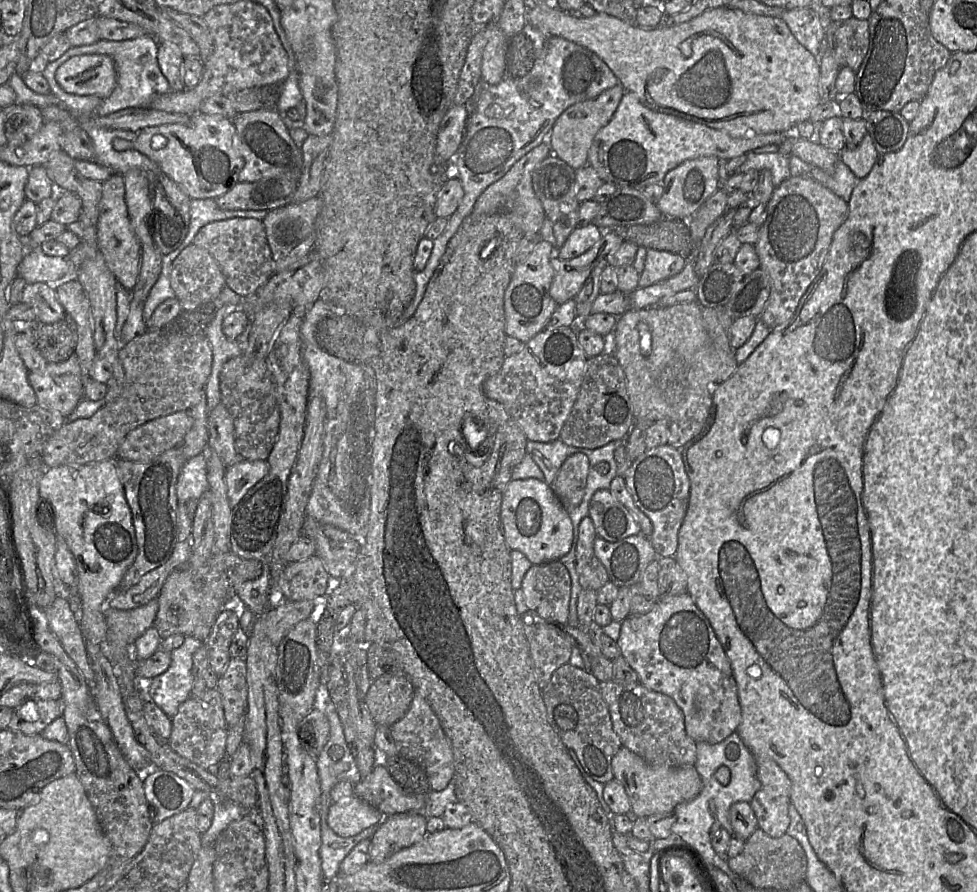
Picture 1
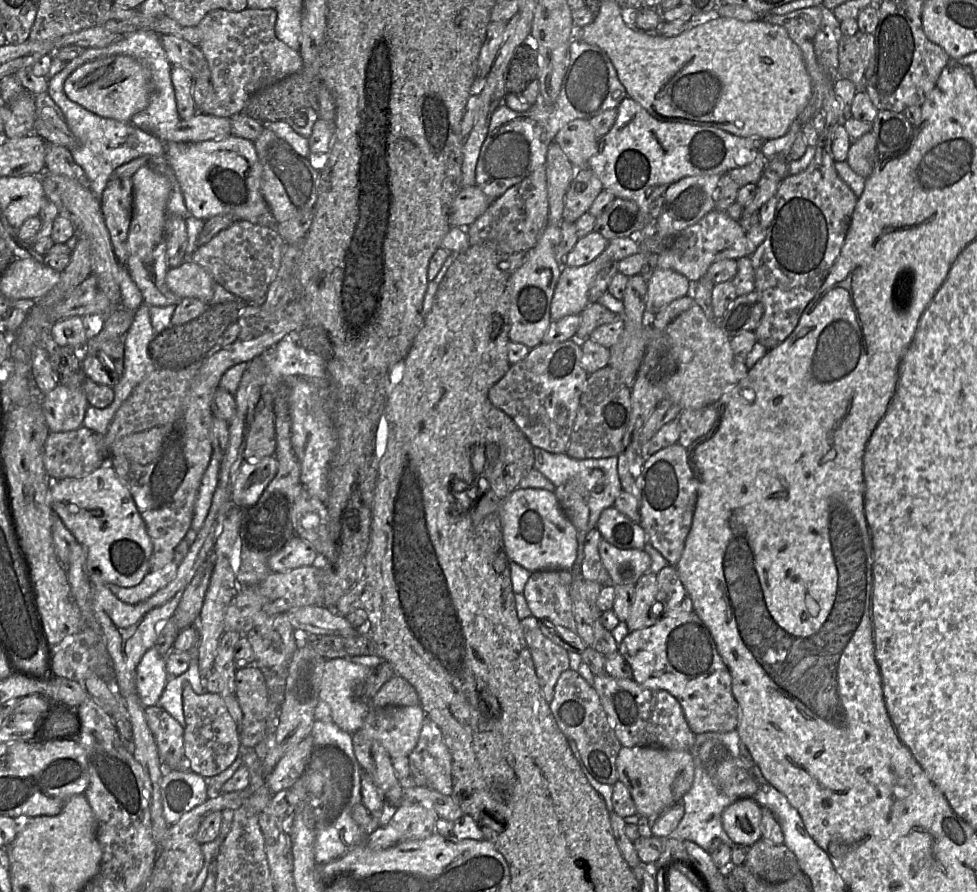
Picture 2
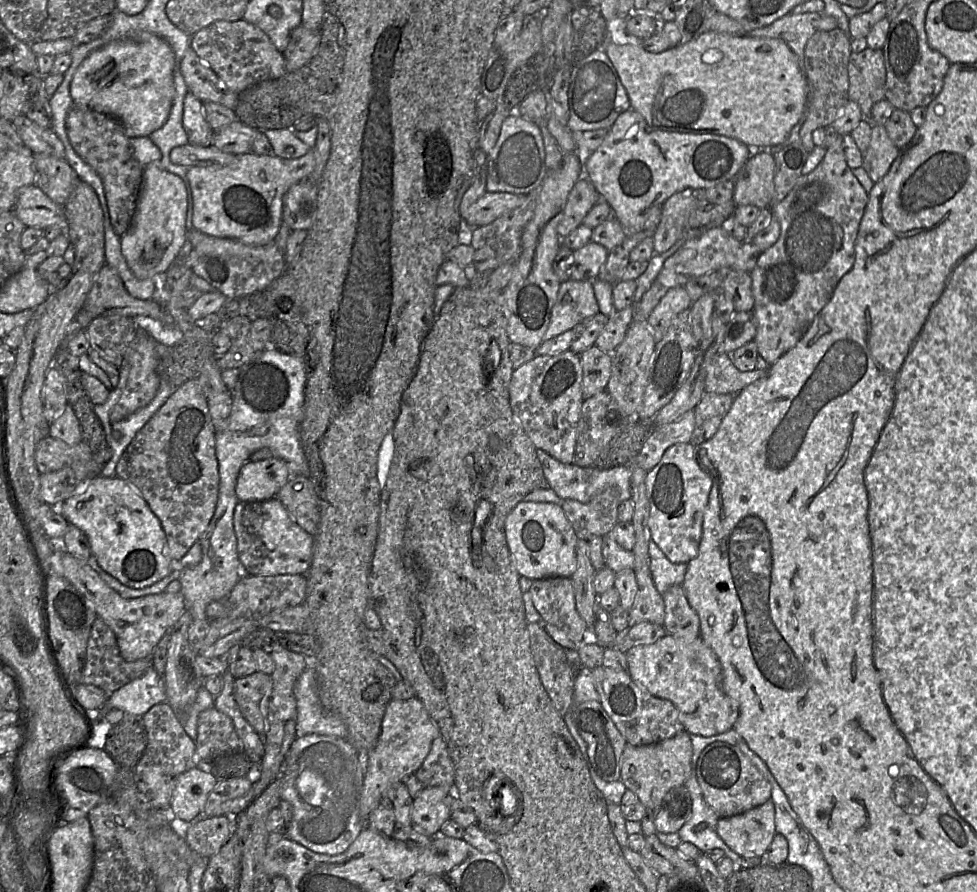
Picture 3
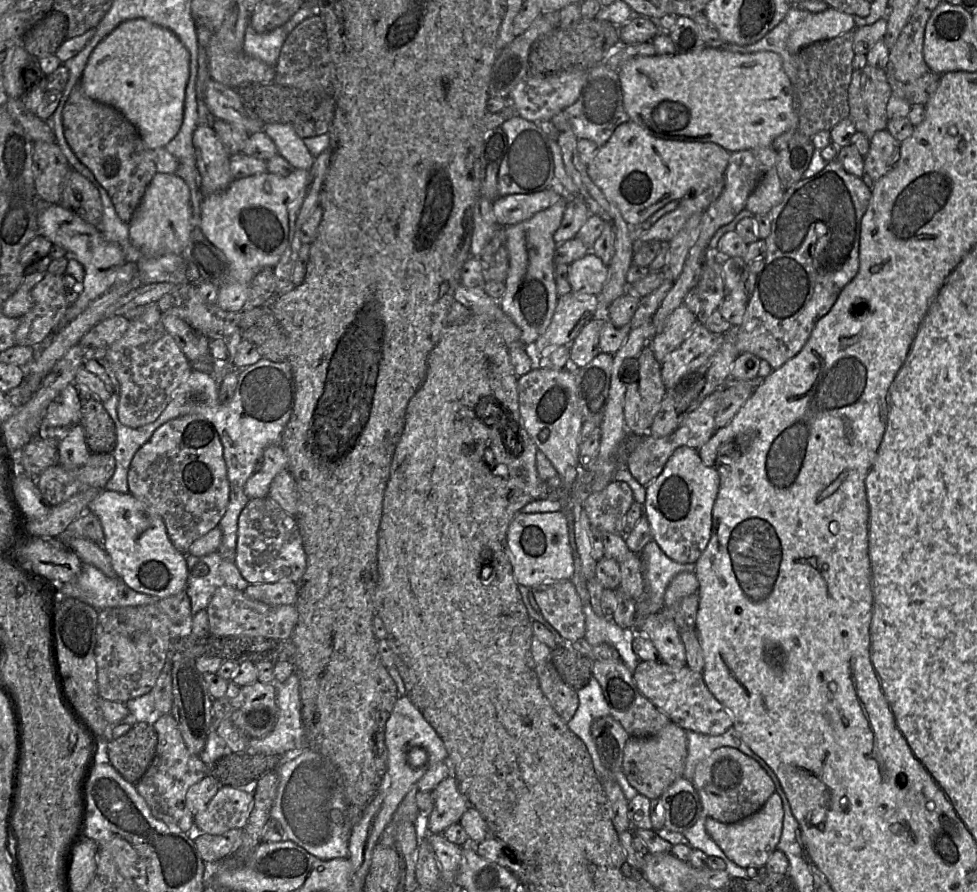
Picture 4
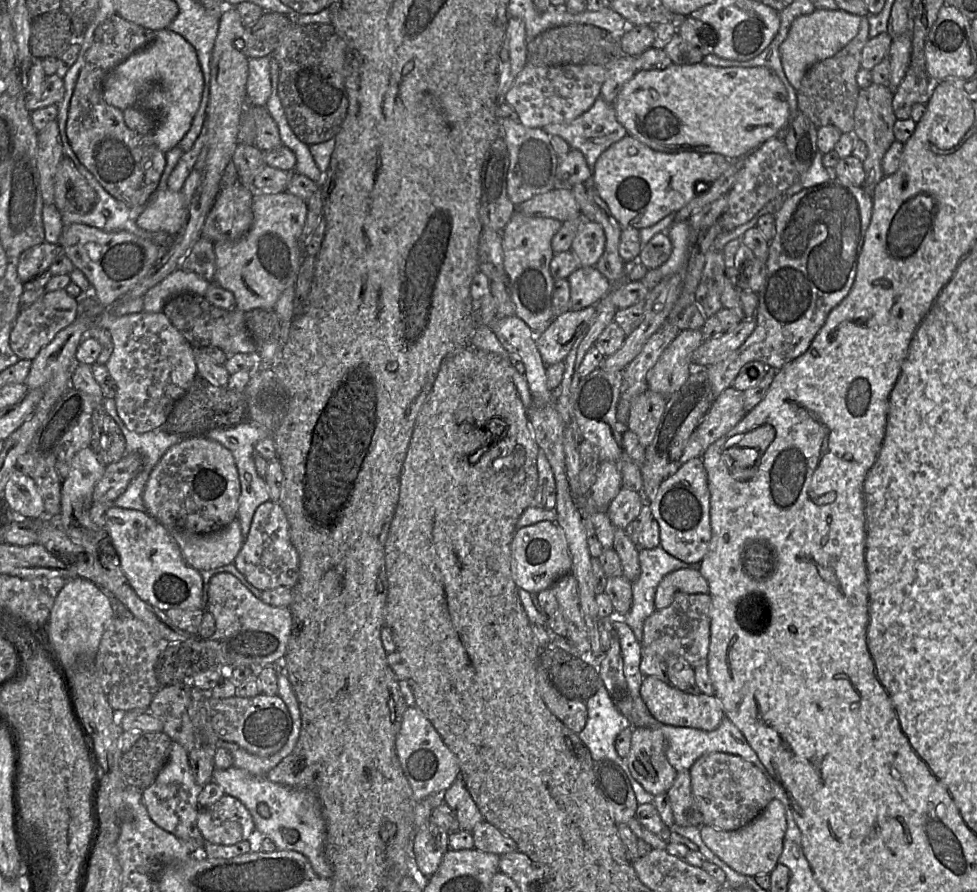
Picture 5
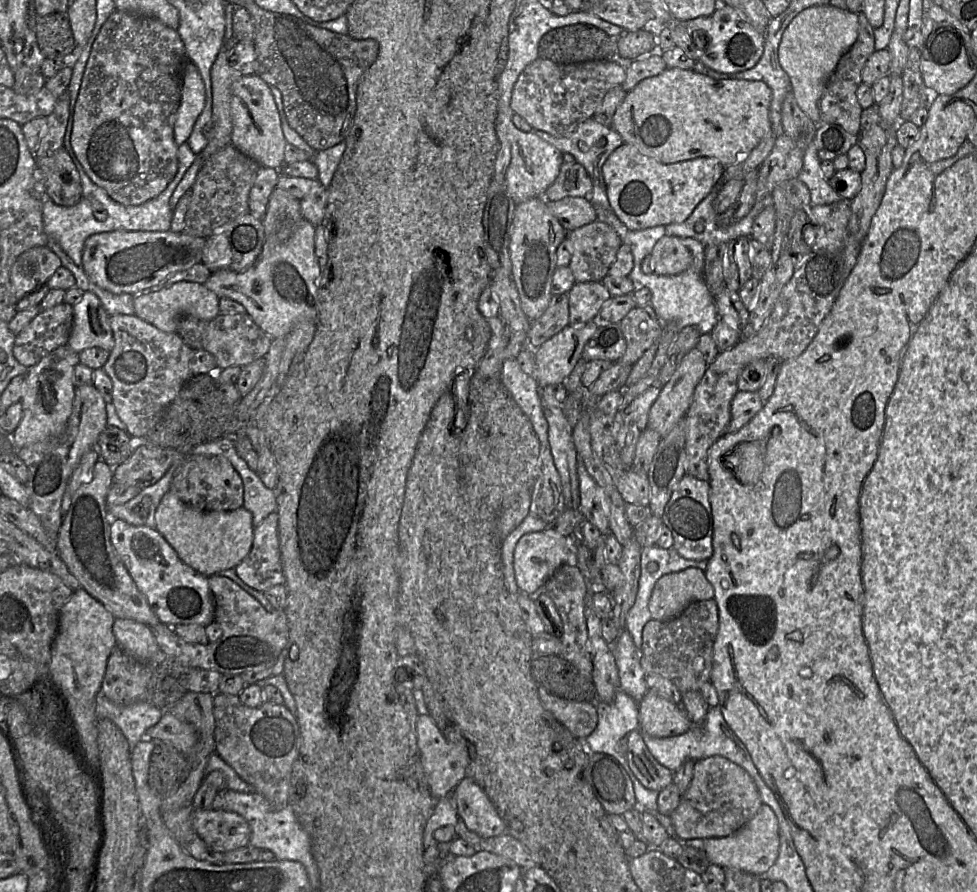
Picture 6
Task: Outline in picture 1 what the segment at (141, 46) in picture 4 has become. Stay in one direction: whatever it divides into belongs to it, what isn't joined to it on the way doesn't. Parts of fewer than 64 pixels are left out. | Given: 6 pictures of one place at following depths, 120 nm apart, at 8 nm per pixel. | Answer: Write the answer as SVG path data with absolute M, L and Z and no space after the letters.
M79 55L65 61L55 74L57 83L70 94L107 98L116 86L115 64L107 55Z

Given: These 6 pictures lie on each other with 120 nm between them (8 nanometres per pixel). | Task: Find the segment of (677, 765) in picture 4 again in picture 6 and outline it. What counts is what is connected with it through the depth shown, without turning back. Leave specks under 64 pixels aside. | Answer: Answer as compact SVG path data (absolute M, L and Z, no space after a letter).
M640 730L628 735L628 751L625 758L633 775L648 790L659 792L673 783L674 772L653 757Z

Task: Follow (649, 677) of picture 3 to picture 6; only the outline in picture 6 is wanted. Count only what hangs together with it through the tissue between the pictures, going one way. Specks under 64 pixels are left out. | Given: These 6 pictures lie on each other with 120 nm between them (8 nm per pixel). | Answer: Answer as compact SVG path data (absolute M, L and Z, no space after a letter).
M649 689L639 702L640 731L655 738L686 733L692 722L681 705L676 705Z

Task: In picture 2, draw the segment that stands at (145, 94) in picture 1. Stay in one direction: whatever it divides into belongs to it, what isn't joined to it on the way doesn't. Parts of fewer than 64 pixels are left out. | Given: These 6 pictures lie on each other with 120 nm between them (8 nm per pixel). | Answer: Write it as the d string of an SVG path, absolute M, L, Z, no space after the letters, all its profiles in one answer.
M138 30L127 35L123 35L118 41L105 46L96 48L87 48L78 57L69 61L65 65L65 70L68 67L74 67L75 70L94 60L114 56L114 55L127 55L137 59L149 71L149 88L150 97L147 107L141 112L135 114L130 123L142 131L151 133L169 133L174 130L181 120L177 112L177 104L175 99L175 91L171 81L171 67L164 48L160 42L160 35L152 30Z

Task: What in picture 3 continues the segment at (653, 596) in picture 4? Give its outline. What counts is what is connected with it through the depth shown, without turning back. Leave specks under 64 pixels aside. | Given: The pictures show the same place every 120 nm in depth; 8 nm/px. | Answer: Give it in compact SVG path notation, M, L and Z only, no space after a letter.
M653 540L649 542L649 557L653 582L661 595L673 585L683 586L686 563L672 563Z

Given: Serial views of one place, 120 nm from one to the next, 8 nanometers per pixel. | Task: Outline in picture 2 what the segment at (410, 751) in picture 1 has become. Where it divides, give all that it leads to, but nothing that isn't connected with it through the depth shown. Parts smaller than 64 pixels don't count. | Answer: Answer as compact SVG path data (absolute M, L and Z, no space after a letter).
M425 719L420 731L418 743L408 755L408 760L410 781L406 783L429 787L444 795L452 795L452 756L444 741L442 731L431 719Z

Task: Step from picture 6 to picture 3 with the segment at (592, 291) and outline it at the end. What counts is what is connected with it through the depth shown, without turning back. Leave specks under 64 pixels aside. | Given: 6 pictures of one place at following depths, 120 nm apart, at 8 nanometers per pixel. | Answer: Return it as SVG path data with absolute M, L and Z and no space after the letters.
M593 241L574 251L570 279L594 282L606 262L608 254L609 251L604 246Z

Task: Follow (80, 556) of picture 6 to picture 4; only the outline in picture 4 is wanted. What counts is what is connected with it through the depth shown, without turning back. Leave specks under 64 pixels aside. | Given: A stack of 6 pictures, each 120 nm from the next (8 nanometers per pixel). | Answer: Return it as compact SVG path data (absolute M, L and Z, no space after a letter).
M79 423L73 425L67 435L58 443L59 464L67 470L78 469L86 464L91 451L84 436L84 428Z

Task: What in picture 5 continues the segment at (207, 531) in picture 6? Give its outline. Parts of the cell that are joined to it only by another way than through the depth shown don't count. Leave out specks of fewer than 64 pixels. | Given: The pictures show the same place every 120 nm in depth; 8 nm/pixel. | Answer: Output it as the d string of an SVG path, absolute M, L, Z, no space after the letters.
M235 518L226 527L209 534L195 534L176 527L167 527L177 544L184 560L196 570L210 570L230 563L239 553L244 543L239 521Z

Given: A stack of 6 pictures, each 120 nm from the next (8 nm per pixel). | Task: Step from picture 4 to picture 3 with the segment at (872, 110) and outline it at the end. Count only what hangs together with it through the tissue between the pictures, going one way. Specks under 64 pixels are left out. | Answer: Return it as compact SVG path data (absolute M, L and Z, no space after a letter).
M867 47L861 52L851 53L848 61L849 99L855 101L863 114L870 119L873 105L885 99L886 67L883 58L883 49L871 49Z

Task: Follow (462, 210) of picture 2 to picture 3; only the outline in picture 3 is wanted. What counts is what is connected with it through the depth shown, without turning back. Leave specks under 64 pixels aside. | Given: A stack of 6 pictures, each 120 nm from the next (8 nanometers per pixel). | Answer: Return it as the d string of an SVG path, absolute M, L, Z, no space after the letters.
M486 192L466 211L464 221L471 228L485 226L506 212L517 208L524 195L507 192Z

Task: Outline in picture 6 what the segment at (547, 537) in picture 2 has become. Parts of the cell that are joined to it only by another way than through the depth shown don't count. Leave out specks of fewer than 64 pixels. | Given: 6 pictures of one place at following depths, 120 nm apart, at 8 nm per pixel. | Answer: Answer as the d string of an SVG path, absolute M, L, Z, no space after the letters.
M552 530L533 532L520 538L514 552L514 570L522 593L533 594L557 569L570 562L570 539Z

